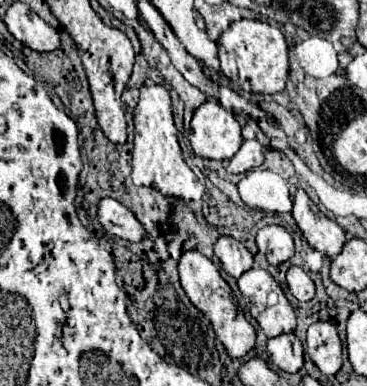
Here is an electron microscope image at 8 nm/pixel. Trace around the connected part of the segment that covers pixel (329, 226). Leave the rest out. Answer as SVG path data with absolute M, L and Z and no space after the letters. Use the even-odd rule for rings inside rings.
M297 188L295 192L291 214L311 248L329 258L335 258L343 250L343 244L347 242L343 228L327 218L303 188Z

